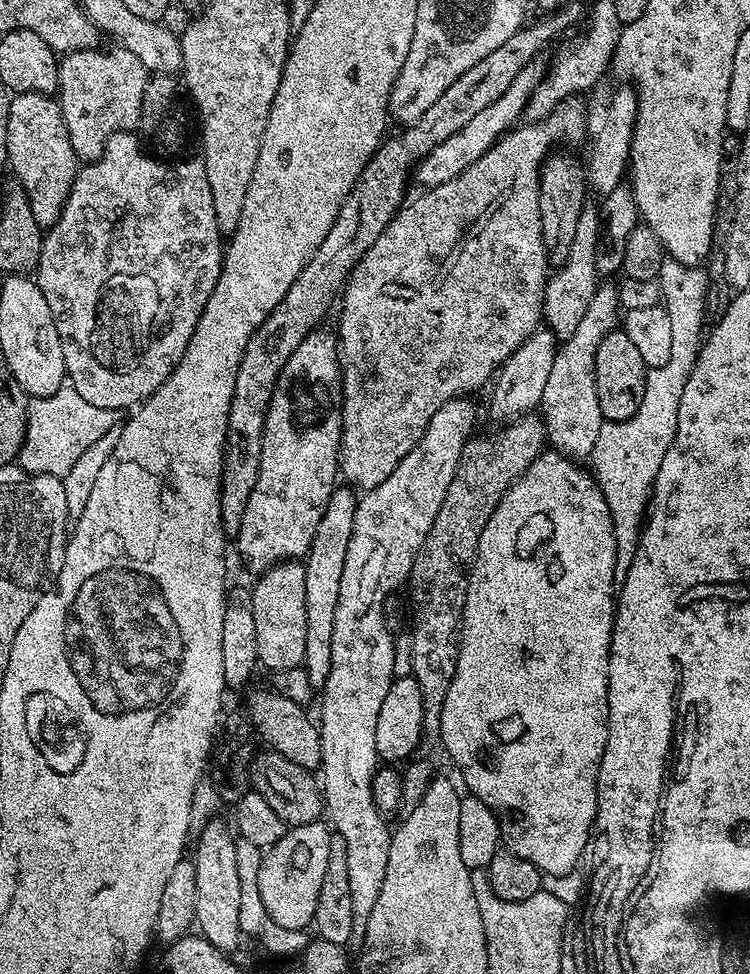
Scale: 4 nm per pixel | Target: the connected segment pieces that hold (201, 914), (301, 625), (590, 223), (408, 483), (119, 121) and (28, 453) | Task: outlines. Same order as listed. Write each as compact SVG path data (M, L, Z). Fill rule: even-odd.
M212 818L203 829L198 832L199 838L194 842L196 844L196 856L194 855L194 863L196 865L196 873L198 874L198 906L196 907L196 923L199 935L205 940L210 941L220 952L232 954L232 951L239 946L242 941L242 933L239 928L238 912L239 912L239 880L237 863L235 862L235 844L237 837L223 824L220 818Z
M285 560L273 568L259 573L256 585L250 591L254 598L254 626L258 633L258 658L263 667L268 667L273 674L288 672L303 665L306 654L306 570L300 560Z
M586 206L578 218L578 230L574 234L574 246L570 246L570 254L564 264L559 265L549 275L544 285L543 323L563 342L578 326L582 314L586 314L586 306L590 306L590 298L594 298L598 287L598 275L595 270L595 247L599 244L600 213L595 207Z
M457 398L450 402L446 402L442 406L442 410L438 410L434 414L434 418L430 418L430 426L426 426L424 436L416 443L414 450L410 450L410 454L406 454L406 458L402 458L402 462L398 462L394 474L390 474L390 478L386 478L386 482L382 482L378 486L367 489L367 491L359 497L357 512L354 514L354 530L346 551L345 566L342 571L342 582L338 593L338 606L334 617L333 638L330 642L330 658L332 661L330 662L329 676L326 678L325 684L322 687L324 697L320 700L320 720L318 719L318 727L320 729L322 758L320 759L319 771L321 773L324 772L324 780L322 776L322 795L327 819L334 829L335 835L340 836L342 842L346 842L346 870L350 873L350 899L352 899L354 905L354 930L352 931L352 940L356 942L363 941L364 935L366 934L366 922L370 918L370 910L374 910L374 901L377 900L379 892L382 891L382 878L386 878L386 858L390 858L390 842L392 841L390 828L384 825L385 817L374 806L374 798L372 797L372 779L378 767L378 757L376 755L376 747L374 746L374 730L378 730L378 710L382 710L382 702L386 699L386 694L390 691L390 686L395 677L395 642L393 633L388 631L388 625L386 623L386 601L389 599L387 596L390 595L395 588L403 589L405 587L410 570L414 566L416 551L420 549L422 542L426 542L426 534L430 534L430 526L434 526L434 518L438 518L438 510L442 510L442 498L446 498L446 490L450 490L450 482L454 482L454 474L460 465L462 450L467 446L470 437L473 435L472 423L476 420L476 408L470 401L471 399L468 398Z
M97 46L67 53L59 61L58 67L58 99L66 130L70 134L70 146L74 146L77 161L91 162L97 160L104 152L106 142L115 132L130 132L141 123L142 94L146 90L149 78L147 66L130 50L119 46L111 46L103 52L103 47Z
M71 386L59 388L49 396L37 396L28 405L28 425L24 435L24 444L20 447L19 467L34 476L59 476L63 478L74 462L102 434L106 434L118 423L115 408L103 408L86 402L82 394Z

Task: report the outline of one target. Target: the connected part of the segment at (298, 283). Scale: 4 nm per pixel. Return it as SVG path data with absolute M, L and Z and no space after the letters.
M569 2L565 8L559 8L557 12L545 15L540 19L544 20L538 21L537 24L525 23L524 27L520 28L506 42L502 42L502 46L498 46L498 50L494 50L494 54L486 54L486 58L482 58L482 62L470 66L470 70L466 70L466 74L462 74L462 78L458 78L458 82L454 82L454 86L450 86L450 90L446 90L446 94L442 94L442 98L438 98L438 102L434 102L434 106L430 106L430 110L426 110L426 114L422 114L422 118L418 118L418 122L407 125L403 130L400 130L397 136L389 135L381 143L378 151L370 158L366 170L362 170L358 182L352 188L352 193L347 196L344 205L338 210L338 218L334 218L334 226L330 226L330 234L326 234L326 238L322 238L322 246L318 246L318 250L314 250L310 262L306 262L306 266L300 271L298 278L294 278L294 286L290 286L290 290L286 290L286 298L282 298L282 302L278 302L278 306L268 315L266 322L262 322L262 326L258 326L258 330L254 330L250 342L246 342L246 350L242 354L242 362L238 366L238 378L234 380L234 398L230 402L226 442L224 443L220 513L222 514L225 537L235 538L238 534L238 530L242 526L242 514L246 514L246 502L250 498L250 490L254 490L254 482L258 482L260 477L266 410L270 406L270 398L274 394L274 386L278 382L278 374L282 370L282 366L286 366L290 354L294 354L294 350L298 350L298 346L302 346L305 338L323 325L320 323L323 322L324 315L331 308L333 311L338 297L343 293L344 285L348 282L348 277L358 266L358 262L364 257L366 250L370 250L370 246L374 246L374 242L378 242L378 234L382 234L382 230L386 230L386 226L396 216L396 213L404 207L406 203L404 191L408 188L408 176L410 180L417 163L424 160L436 146L446 142L446 138L450 138L450 134L458 134L458 130L462 130L462 126L467 126L477 114L486 110L486 106L498 102L498 98L502 98L502 94L506 94L506 90L514 82L514 78L518 78L522 66L537 59L541 55L540 51L555 36L562 35L567 28L582 20L582 12L580 16L580 8L576 2Z

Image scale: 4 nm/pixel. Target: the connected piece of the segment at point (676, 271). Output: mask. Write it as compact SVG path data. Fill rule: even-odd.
M665 258L662 262L658 279L662 306L670 318L670 360L666 366L648 369L646 394L642 394L642 406L638 406L636 413L621 424L613 420L605 422L598 430L598 442L594 442L590 471L596 485L602 490L602 498L606 500L610 518L614 522L616 586L626 582L630 562L634 562L634 554L640 545L642 517L650 503L652 487L658 478L658 469L662 467L662 458L666 458L666 450L670 450L674 442L678 426L678 402L682 402L686 378L690 378L690 370L694 370L700 353L710 283L710 277L704 270L700 266L679 264L671 258Z

